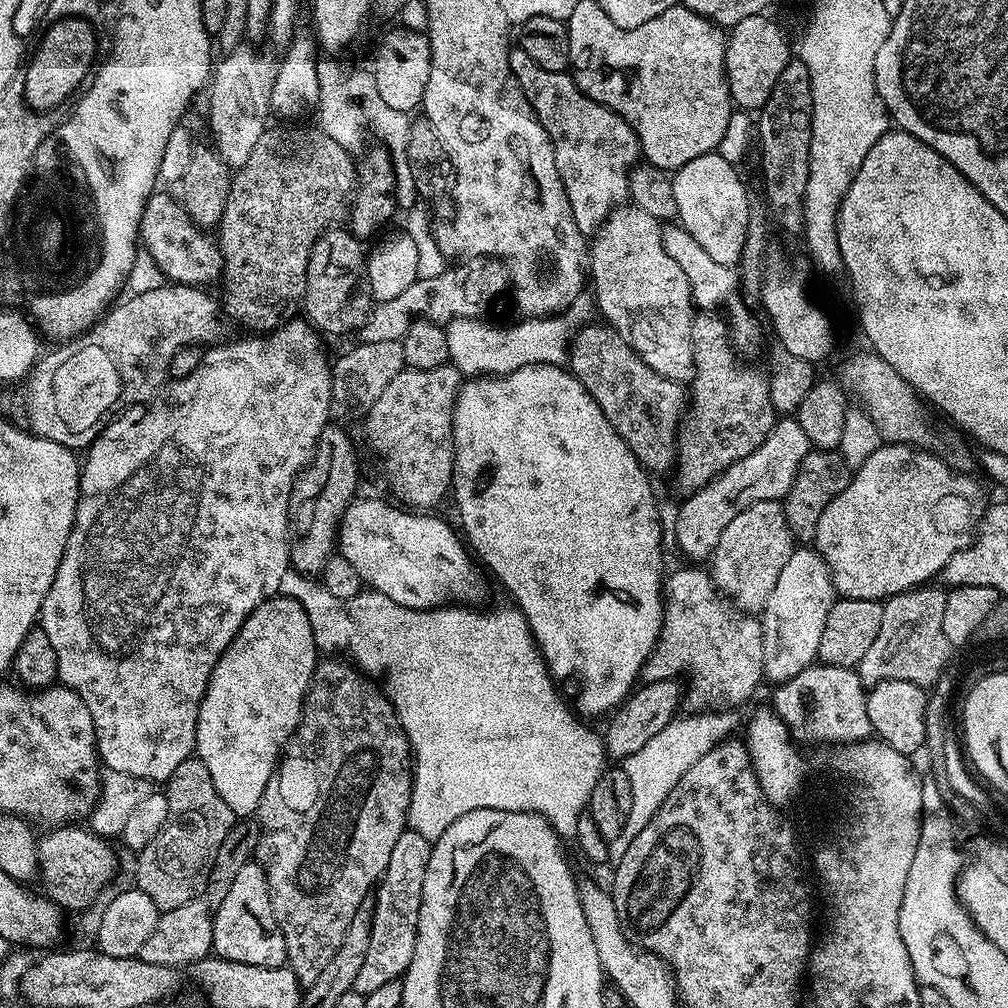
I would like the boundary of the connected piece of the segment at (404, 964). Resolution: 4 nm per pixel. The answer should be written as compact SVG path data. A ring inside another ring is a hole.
M406 830L390 850L390 860L386 862L384 873L375 885L374 899L370 904L372 910L370 944L366 946L358 978L354 978L354 989L364 997L378 990L378 986L383 986L385 982L403 977L414 958L414 946L418 934L418 910L422 906L422 882L426 882L426 866L430 862L432 846L433 841L422 834Z

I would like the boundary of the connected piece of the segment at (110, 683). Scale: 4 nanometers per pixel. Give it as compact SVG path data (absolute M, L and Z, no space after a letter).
M303 319L300 320L294 321L293 324L285 323L283 326L275 329L267 338L252 338L256 340L244 340L241 344L232 344L229 346L228 352L216 352L209 360L207 357L203 362L197 364L196 371L191 372L190 375L165 383L164 387L152 397L146 410L144 410L148 412L142 413L140 420L134 421L129 428L122 429L113 440L108 440L109 438L95 440L91 447L86 450L85 456L88 457L83 457L82 471L80 473L80 501L76 507L74 526L72 527L70 538L66 542L66 550L62 554L62 562L58 566L58 574L54 574L54 582L50 586L50 590L40 607L38 624L39 627L43 628L46 638L50 638L50 646L54 646L54 654L58 658L56 674L59 683L63 687L74 690L78 694L78 698L82 698L82 702L86 702L86 710L90 710L92 721L96 727L96 746L100 753L103 767L108 772L121 772L124 775L130 775L136 779L144 779L151 782L159 782L158 780L160 782L167 782L174 774L174 770L178 770L178 766L182 766L182 762L190 759L196 750L196 727L198 726L200 703L208 689L208 683L212 677L214 666L219 662L221 656L224 655L225 650L230 646L230 642L236 637L238 630L246 622L248 615L256 609L261 600L277 591L282 574L286 573L290 568L290 561L288 559L288 507L290 506L290 494L292 493L296 477L311 464L313 456L316 455L316 443L320 440L320 435L322 435L325 428L329 427L330 420L328 420L328 415L332 412L332 396L334 397L329 369L327 372L323 360L316 356L320 352L320 344L316 341L318 339L317 333L311 324Z

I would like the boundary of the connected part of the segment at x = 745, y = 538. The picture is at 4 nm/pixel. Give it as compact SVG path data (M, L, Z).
M779 500L754 502L754 506L742 510L722 530L722 538L710 557L710 575L729 601L736 600L737 609L756 614L770 598L770 590L774 590L774 582L778 582L778 574L782 574L782 566L786 566L793 551L792 527L788 525L783 503Z

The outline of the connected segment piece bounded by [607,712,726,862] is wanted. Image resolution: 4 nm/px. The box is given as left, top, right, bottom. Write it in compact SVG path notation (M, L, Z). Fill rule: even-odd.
M703 712L686 714L683 715L684 718L678 716L667 724L665 730L654 734L642 749L623 760L622 770L630 782L631 804L628 807L626 825L623 826L622 833L607 843L608 857L611 861L616 861L616 852L620 852L622 856L630 848L630 844L620 844L620 840L628 836L628 828L636 828L636 832L632 832L633 838L636 838L642 832L642 827L646 826L650 818L661 808L662 802L678 784L683 774L686 774L686 770L725 737L726 732L721 722L718 720L713 722L708 715L709 713Z

